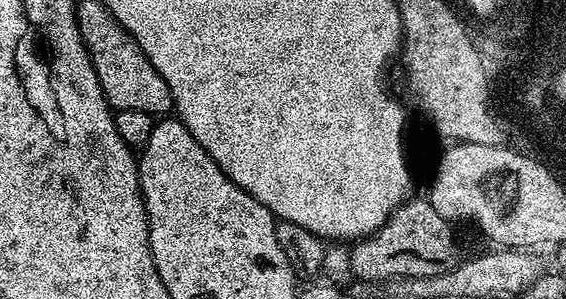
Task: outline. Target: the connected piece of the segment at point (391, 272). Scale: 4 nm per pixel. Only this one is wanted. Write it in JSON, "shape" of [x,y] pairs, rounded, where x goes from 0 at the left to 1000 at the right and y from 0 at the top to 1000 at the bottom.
{"shape":[[[723,669],[686,726],[675,763],[620,826],[624,920],[650,943],[691,946],[708,930],[758,930],[800,903],[816,853],[799,769],[795,746],[774,722],[756,672]]]}

